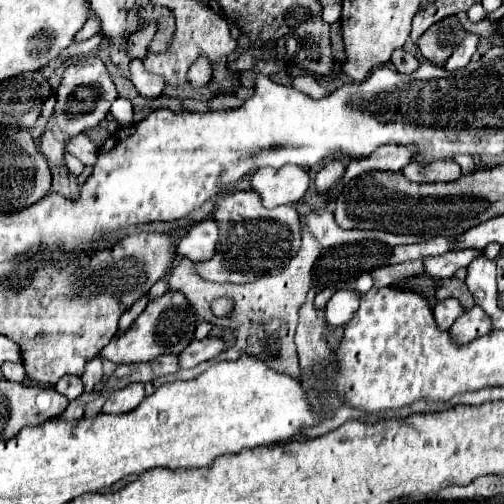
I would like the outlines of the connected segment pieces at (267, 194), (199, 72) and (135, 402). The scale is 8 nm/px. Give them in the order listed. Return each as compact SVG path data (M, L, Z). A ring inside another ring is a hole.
M281 166L279 170L275 168L259 168L253 178L251 178L251 184L253 184L253 190L261 194L263 198L263 204L265 208L277 208L277 206L295 206L299 202L305 200L307 196L307 188L309 188L309 172L305 168L299 168L299 166Z
M197 60L191 66L189 80L191 80L191 86L195 86L195 88L201 88L211 80L211 66L207 64L207 60Z
M133 382L121 390L115 390L105 406L103 406L103 412L107 414L119 414L119 412L129 412L133 408L137 408L141 404L141 400L145 398L143 394L143 384L141 382Z

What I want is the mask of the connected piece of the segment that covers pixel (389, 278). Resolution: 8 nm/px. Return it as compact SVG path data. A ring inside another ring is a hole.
M423 260L405 261L399 264L383 266L375 270L375 284L377 286L389 286L393 282L423 274Z

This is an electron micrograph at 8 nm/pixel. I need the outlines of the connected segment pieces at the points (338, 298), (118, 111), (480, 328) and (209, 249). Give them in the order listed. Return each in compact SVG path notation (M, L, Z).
M339 290L331 296L323 314L331 326L343 326L345 322L351 320L357 308L359 308L359 294L355 290Z
M117 98L111 106L111 114L117 122L121 124L129 124L131 118L133 118L133 106L131 106L131 100L127 98Z
M473 306L469 312L465 312L465 316L455 320L455 324L451 326L451 334L457 342L467 344L473 338L489 334L491 326L493 326L491 316L487 316L479 306Z
M207 218L195 224L187 238L179 242L179 256L191 258L195 262L207 262L215 256L219 242L219 224L213 218Z

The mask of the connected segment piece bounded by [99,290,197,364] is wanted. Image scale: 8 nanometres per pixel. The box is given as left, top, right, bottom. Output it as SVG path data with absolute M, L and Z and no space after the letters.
M167 290L161 298L147 304L143 314L133 322L133 326L127 332L117 332L115 340L111 340L111 344L107 344L107 348L103 348L99 356L115 364L131 364L151 362L161 354L181 354L193 340L195 326L197 314L189 306L187 296L175 290Z

